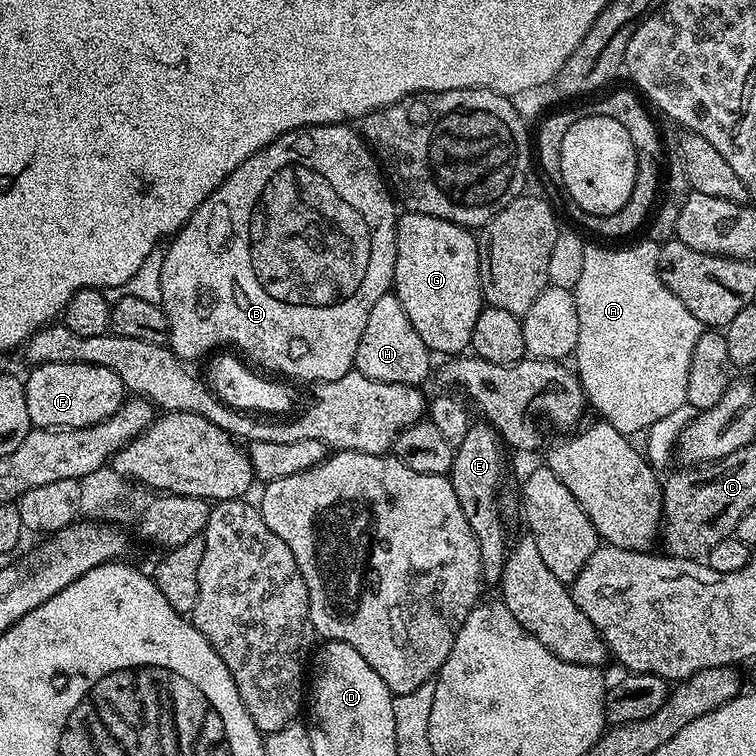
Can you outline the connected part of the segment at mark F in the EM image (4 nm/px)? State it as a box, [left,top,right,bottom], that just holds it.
[24,364,126,428]

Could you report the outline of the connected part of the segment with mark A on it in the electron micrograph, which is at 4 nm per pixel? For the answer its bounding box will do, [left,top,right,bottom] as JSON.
[574,238,705,438]

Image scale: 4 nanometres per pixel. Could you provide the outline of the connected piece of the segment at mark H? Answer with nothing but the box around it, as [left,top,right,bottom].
[355,294,433,385]

